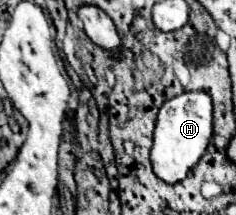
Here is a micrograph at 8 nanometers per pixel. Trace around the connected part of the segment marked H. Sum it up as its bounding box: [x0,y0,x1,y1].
[151,91,213,185]

